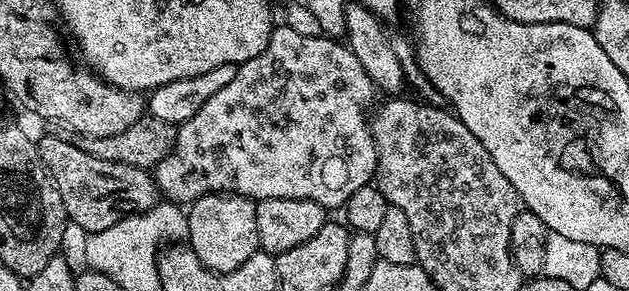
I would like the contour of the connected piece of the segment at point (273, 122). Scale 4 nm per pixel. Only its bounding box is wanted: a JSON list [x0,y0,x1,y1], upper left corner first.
[151,25,377,209]

